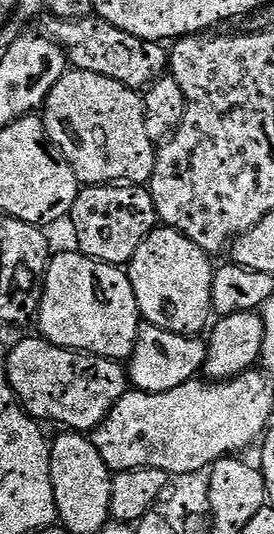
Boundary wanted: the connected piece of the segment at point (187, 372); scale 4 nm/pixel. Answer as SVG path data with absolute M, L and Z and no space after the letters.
M145 321L139 322L136 345L128 360L128 379L137 390L168 393L176 385L184 385L206 366L206 343L201 338L177 335Z

